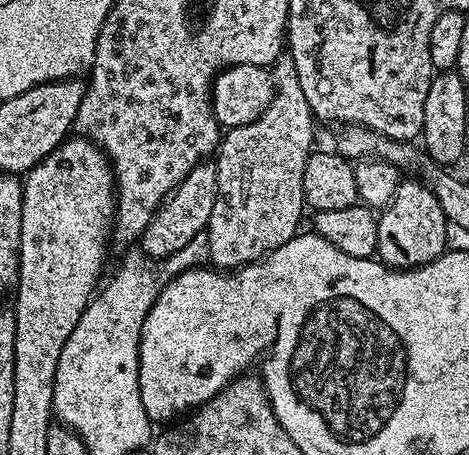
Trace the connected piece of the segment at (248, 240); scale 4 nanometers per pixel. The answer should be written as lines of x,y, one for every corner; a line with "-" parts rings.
282,55
277,59
271,71
271,78
274,82
274,97
260,117
245,126
228,128
217,147
216,155
218,155
215,155
217,191
207,226
207,234
212,262
221,269
236,269
266,256
276,247
284,245
286,241
298,234
297,225
303,209
305,210
305,194
300,193
299,185
289,187
281,181
275,187
273,179
275,179
275,175
281,177
279,173
285,173
287,167
297,169
295,165
291,165
291,163
287,165
285,161
307,161
317,134
316,127
313,127
315,116
310,109
306,94
303,93
303,87
299,83
298,69
295,67
292,56

